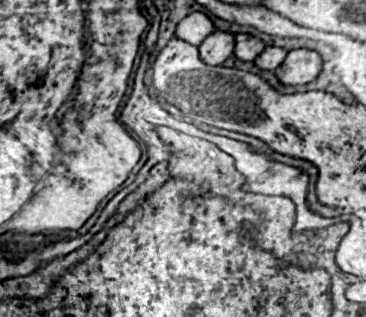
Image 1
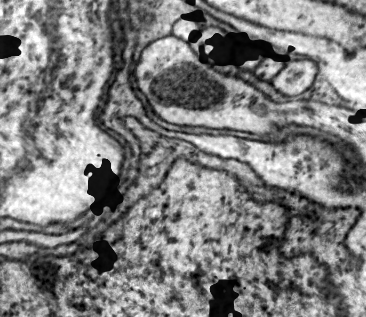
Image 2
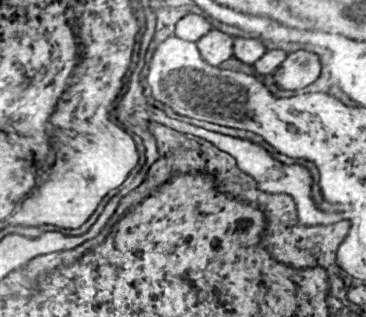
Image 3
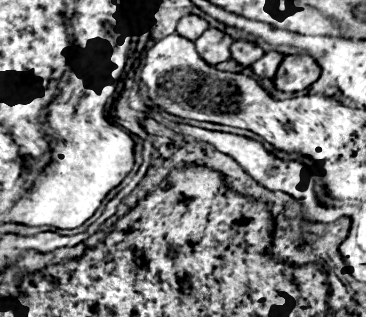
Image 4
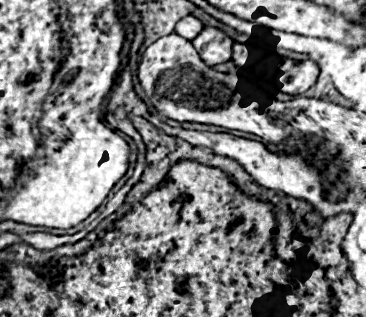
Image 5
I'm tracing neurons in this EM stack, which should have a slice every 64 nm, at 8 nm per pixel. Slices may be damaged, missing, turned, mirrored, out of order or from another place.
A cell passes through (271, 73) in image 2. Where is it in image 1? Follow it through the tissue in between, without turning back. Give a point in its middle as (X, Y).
(273, 57)

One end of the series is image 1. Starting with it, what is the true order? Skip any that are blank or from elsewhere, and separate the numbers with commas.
1, 3, 4, 5, 2

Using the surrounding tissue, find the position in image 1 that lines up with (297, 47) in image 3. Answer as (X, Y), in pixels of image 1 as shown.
(297, 47)

